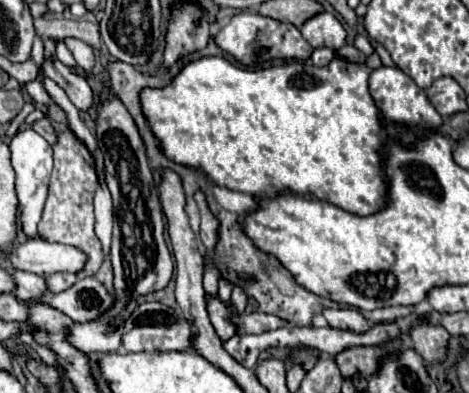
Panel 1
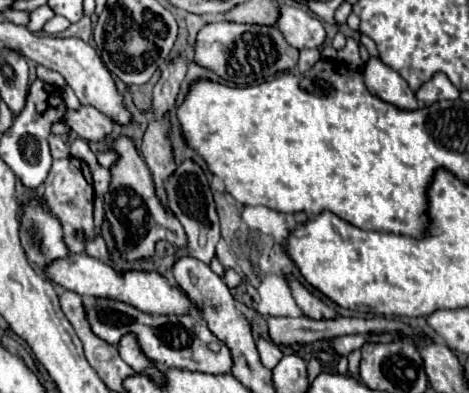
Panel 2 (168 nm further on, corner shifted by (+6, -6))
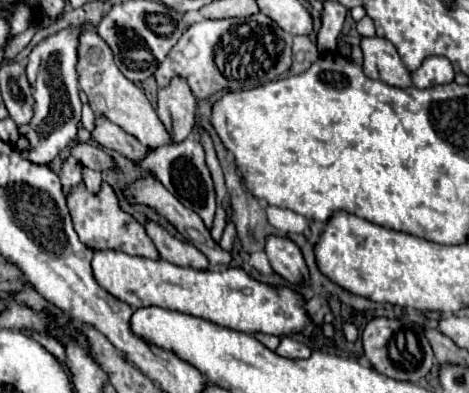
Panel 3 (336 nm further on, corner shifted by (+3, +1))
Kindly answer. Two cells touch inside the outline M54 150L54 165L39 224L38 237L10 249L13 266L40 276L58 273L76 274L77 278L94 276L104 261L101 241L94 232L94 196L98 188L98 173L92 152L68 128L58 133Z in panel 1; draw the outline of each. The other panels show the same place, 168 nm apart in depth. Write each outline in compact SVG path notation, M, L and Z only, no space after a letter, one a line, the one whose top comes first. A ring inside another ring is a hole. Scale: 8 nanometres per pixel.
M70 128L58 133L58 140L52 148L54 165L47 199L37 225L38 237L52 243L75 246L82 250L87 255L86 269L76 276L78 279L94 276L104 261L101 241L94 232L94 196L99 184L94 156L87 150L85 144L77 139Z
M30 237L25 244L13 246L10 249L10 259L15 268L40 276L82 273L87 263L87 255L79 248L52 243L40 237Z

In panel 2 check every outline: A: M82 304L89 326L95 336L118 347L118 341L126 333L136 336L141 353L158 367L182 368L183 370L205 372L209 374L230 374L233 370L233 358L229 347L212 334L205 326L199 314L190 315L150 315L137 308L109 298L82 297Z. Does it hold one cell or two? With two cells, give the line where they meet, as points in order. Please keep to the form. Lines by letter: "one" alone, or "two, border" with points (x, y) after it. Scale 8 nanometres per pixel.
A: one

